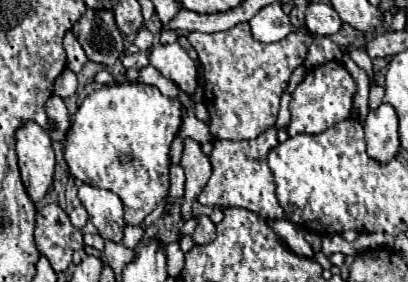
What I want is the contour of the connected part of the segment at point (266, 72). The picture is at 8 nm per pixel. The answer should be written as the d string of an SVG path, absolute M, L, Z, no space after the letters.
M248 22L216 34L190 32L188 42L198 52L204 66L204 104L210 112L210 132L216 140L252 140L276 124L280 96L288 78L308 54L310 34L288 34L280 42L262 44L252 38Z

